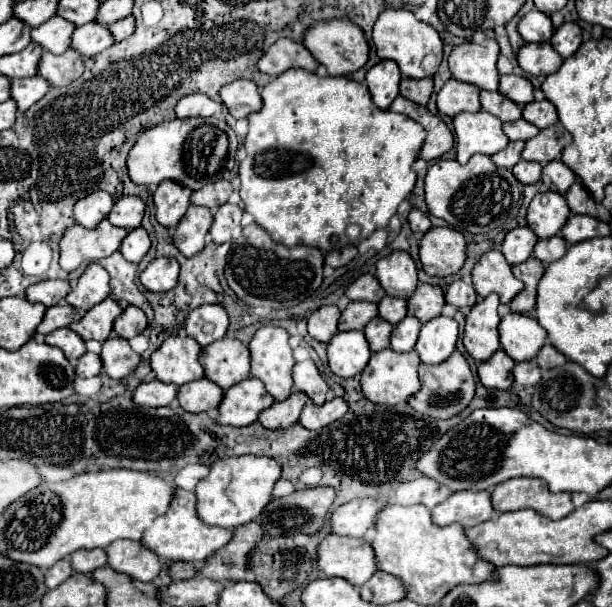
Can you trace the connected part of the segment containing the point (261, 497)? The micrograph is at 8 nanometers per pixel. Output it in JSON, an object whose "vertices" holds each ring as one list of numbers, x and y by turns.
{"vertices":[[227,457,219,459,211,465,211,473,203,479,195,493,197,493,197,513,203,523,235,529,241,527,263,513,263,509,273,499,273,487,281,479,281,465,271,457]]}

